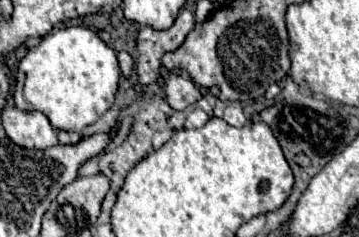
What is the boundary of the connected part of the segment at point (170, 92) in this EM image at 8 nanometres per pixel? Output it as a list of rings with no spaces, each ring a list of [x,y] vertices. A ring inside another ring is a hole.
[[[162,67],[162,79],[164,79],[164,93],[166,93],[166,101],[172,109],[186,109],[188,105],[196,103],[202,93],[200,93],[200,87],[194,85],[194,81],[190,77],[184,77],[184,75],[176,75],[176,73],[170,73],[168,69]]]

